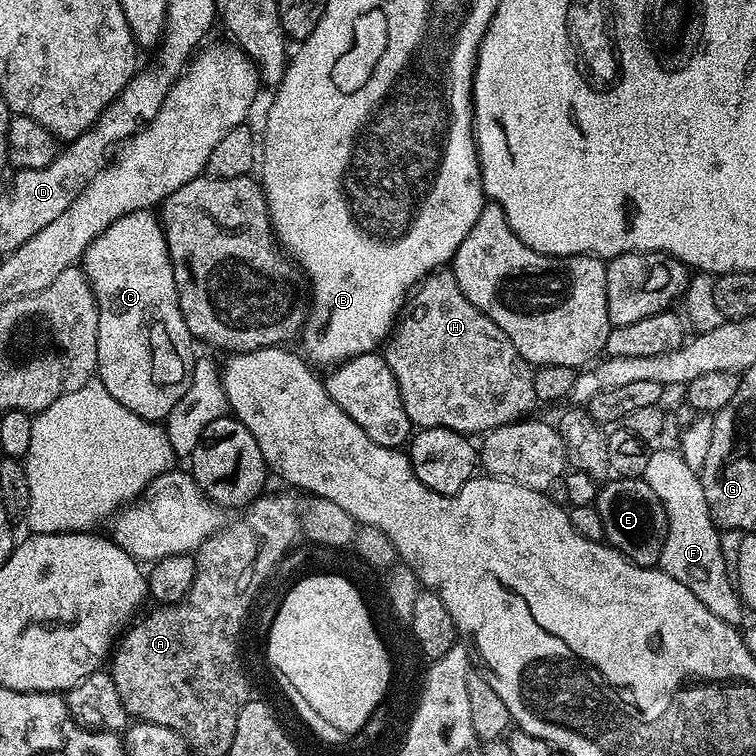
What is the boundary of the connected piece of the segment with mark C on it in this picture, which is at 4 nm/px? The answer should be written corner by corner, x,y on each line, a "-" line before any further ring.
145,210
118,218
90,242
82,257
82,267
98,306
98,379
118,402
122,402
122,406
126,406
126,410
138,414
143,420
167,421
170,410
174,410
178,398
182,398
186,386
190,386
194,338
182,318
172,259
157,213

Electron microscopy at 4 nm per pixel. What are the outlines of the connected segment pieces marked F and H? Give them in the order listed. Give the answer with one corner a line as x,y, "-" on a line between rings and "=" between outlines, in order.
657,447
649,451
646,470
642,477
654,490
658,502
666,510
668,533
662,546
659,567
674,582
682,582
714,618
736,626
743,618
740,593
736,590
733,577
730,575
730,564
724,561
724,548
720,545
721,529
712,521
710,506
706,502
706,490
700,481
700,472
686,466
680,453
674,449
=
437,270
432,272
416,285
411,295
407,297
406,303
391,333
383,345
382,355
398,382
398,390
402,394
402,406
406,406
406,414
410,417
413,425
417,429
449,428
455,432
463,432
465,434
473,434
472,432
487,434
493,428
497,428
503,424
514,424
518,420
525,419
531,413
528,411
534,406
537,407
538,404
536,395
534,394
533,365
529,364
526,358
522,358
522,354
518,354
514,342
510,342
510,338
506,338
506,334
489,316
479,312
468,301
466,294
462,294
462,290
458,286
458,282
454,278
451,270

